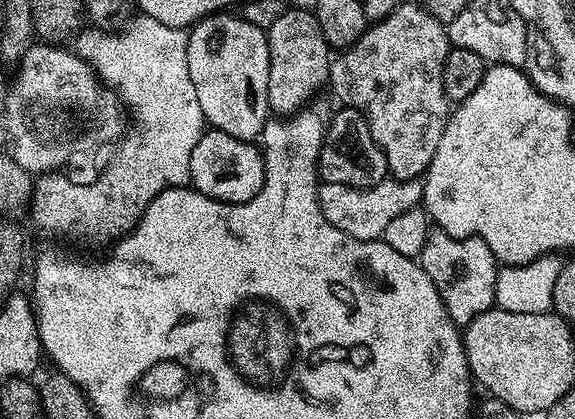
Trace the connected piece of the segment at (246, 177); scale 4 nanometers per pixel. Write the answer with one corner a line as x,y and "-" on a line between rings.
213,128
207,129
200,136
196,148
192,148
189,181
192,183
193,189
221,202
236,203
252,200
256,196
256,192
260,192
266,175
264,154
261,154
256,147
257,145
254,142
245,142
236,136
228,136
228,132
220,132

